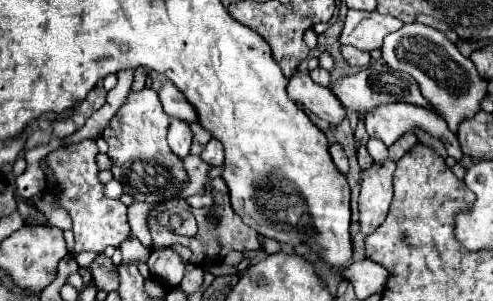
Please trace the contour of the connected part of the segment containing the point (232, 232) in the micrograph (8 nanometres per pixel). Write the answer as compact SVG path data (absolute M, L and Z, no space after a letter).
M215 178L211 182L213 186L213 196L215 196L215 206L213 208L191 208L191 212L197 218L199 224L199 232L193 238L183 238L183 246L189 244L191 250L195 250L195 254L205 254L213 260L221 260L225 258L231 250L257 250L259 242L257 242L257 232L251 226L245 226L245 222L239 218L239 214L235 214L235 210L231 208L229 202L229 188L225 186L223 178Z

